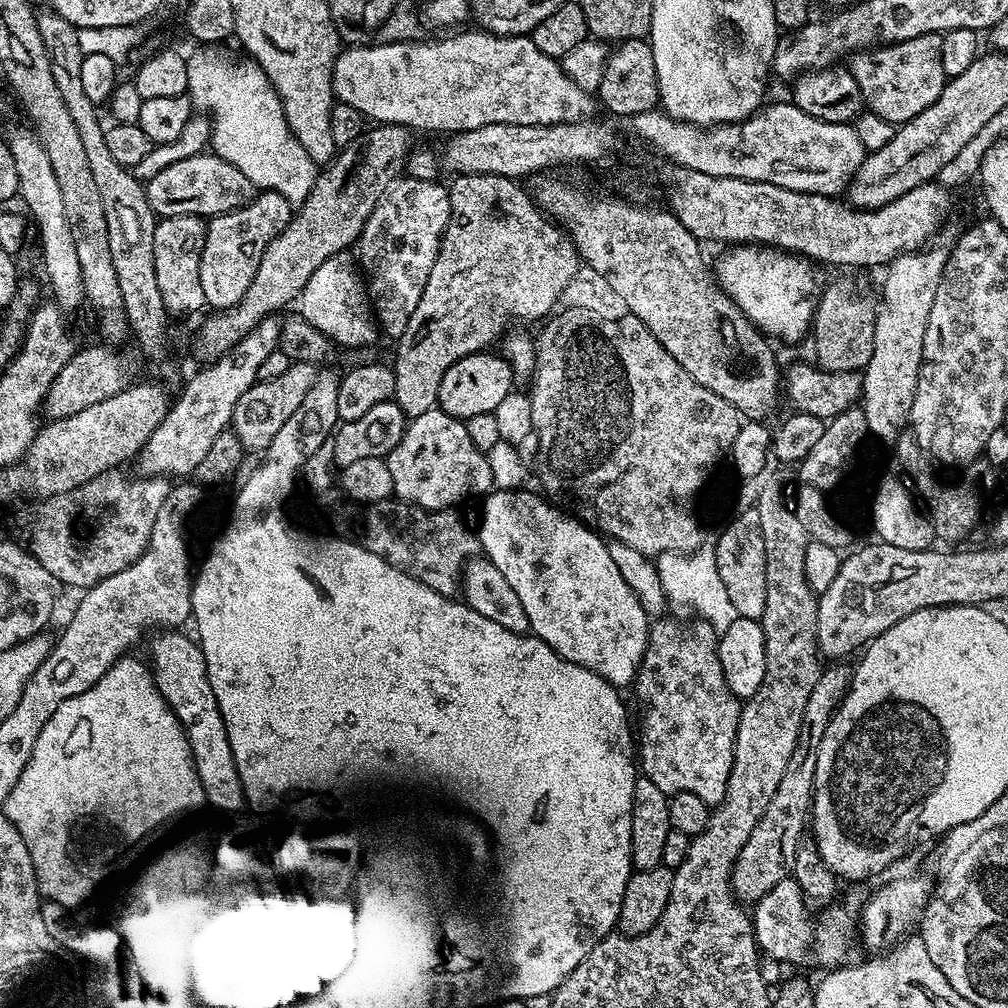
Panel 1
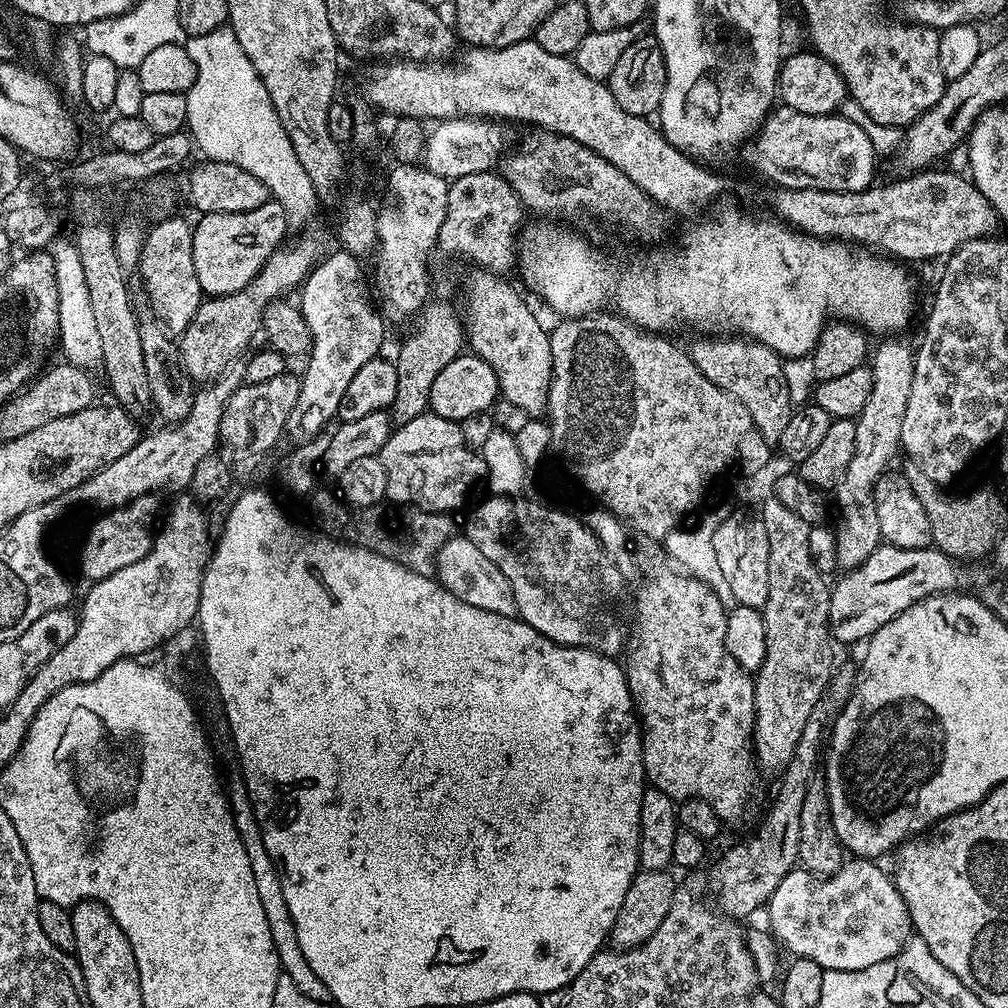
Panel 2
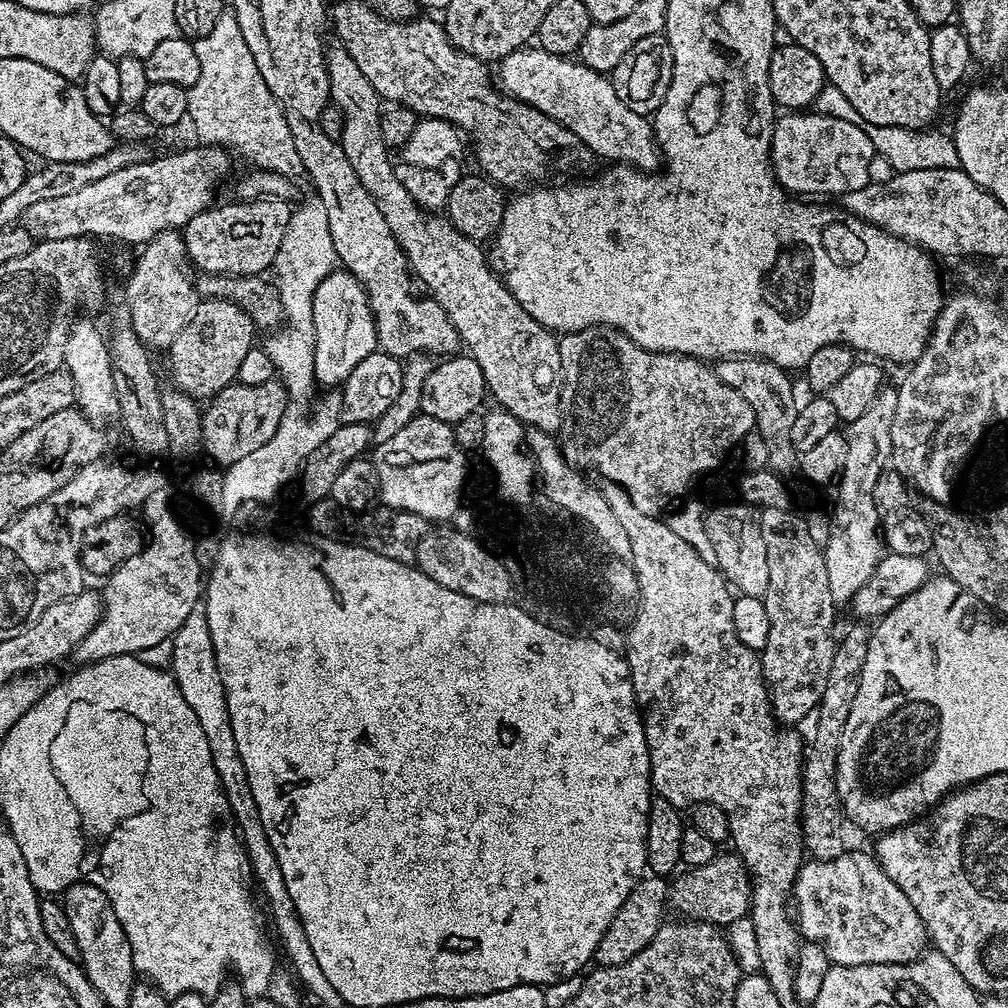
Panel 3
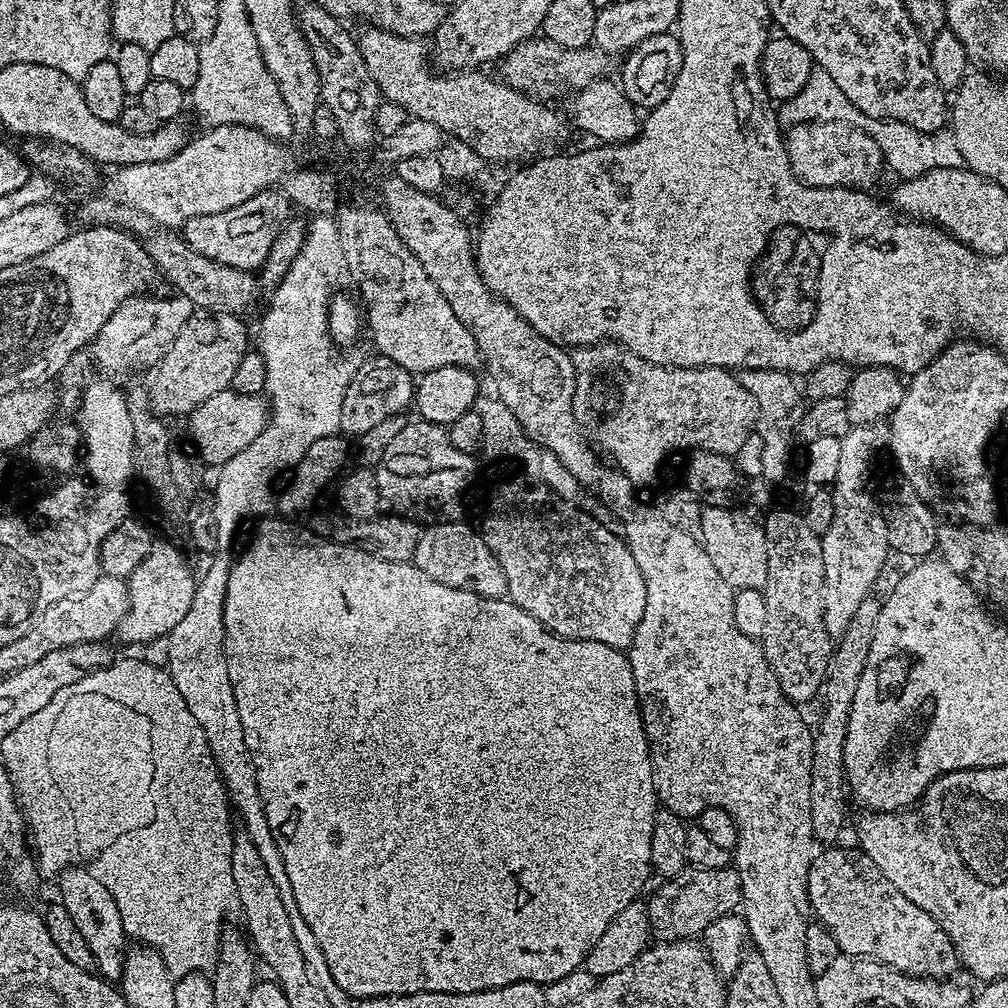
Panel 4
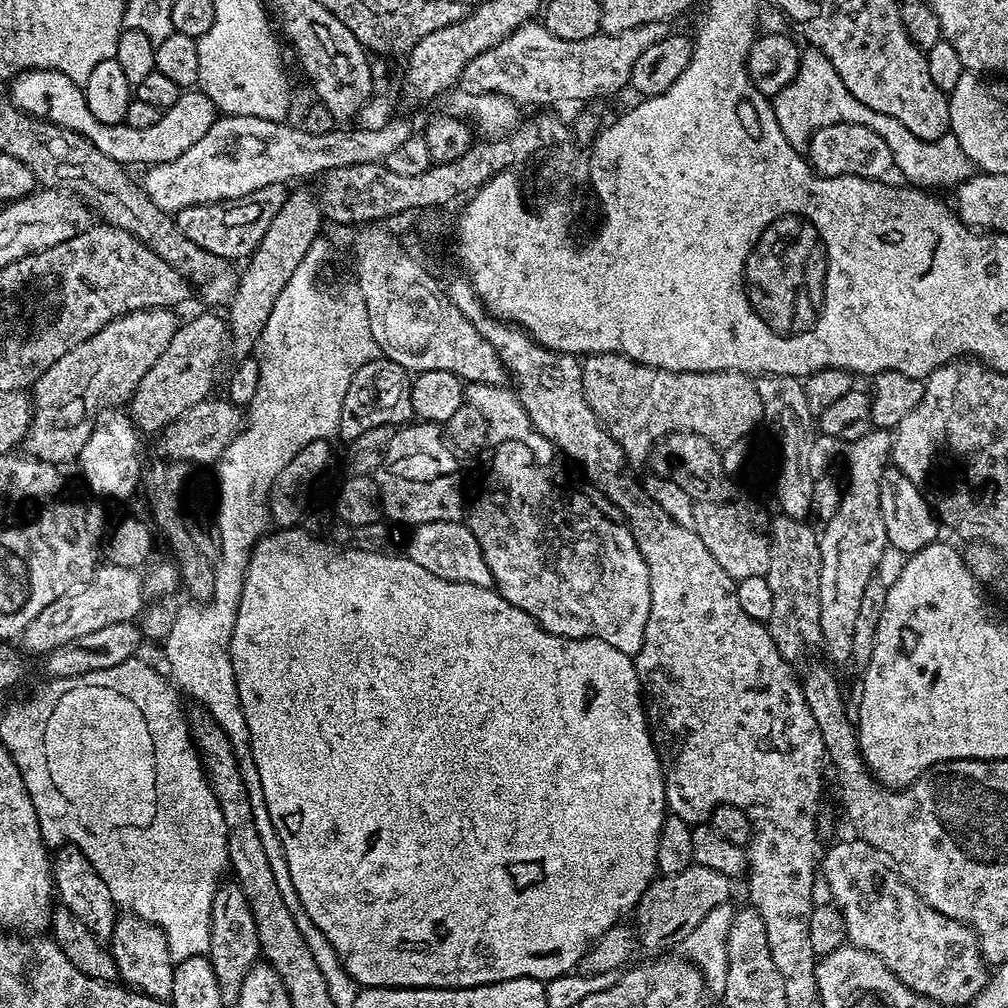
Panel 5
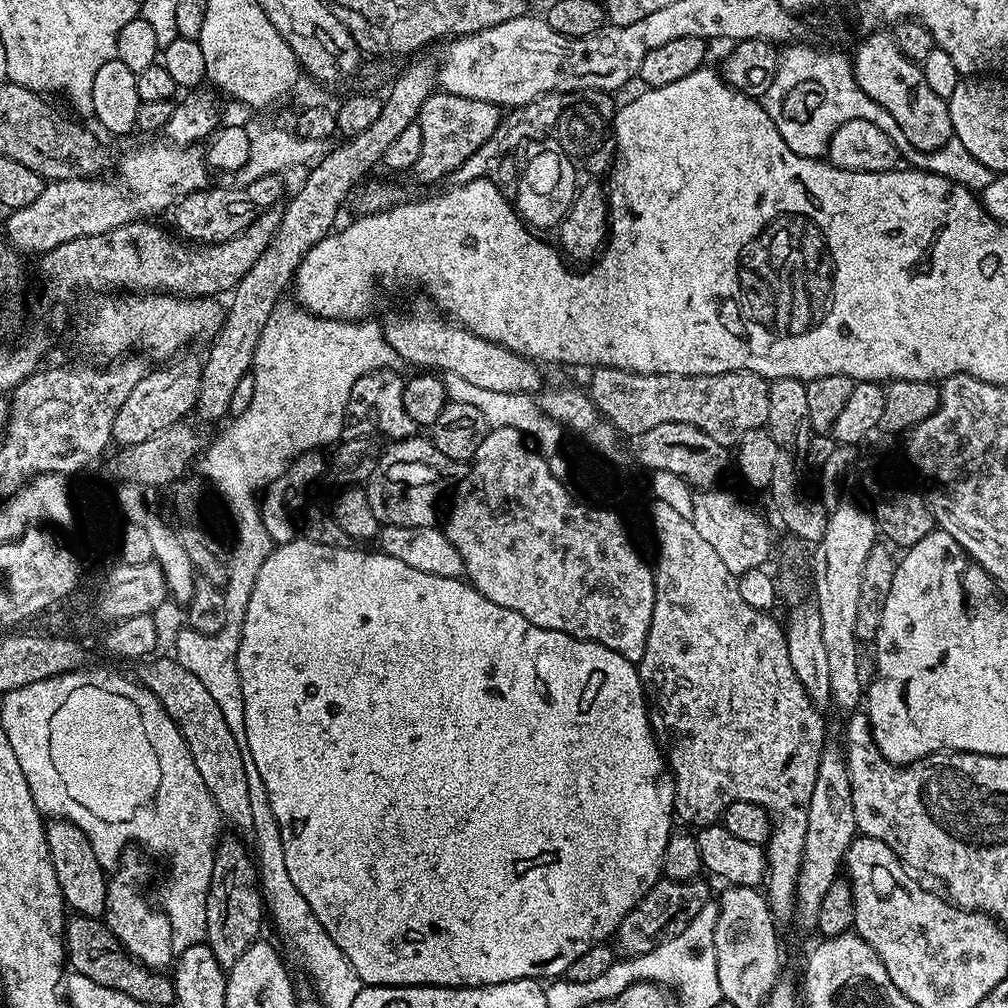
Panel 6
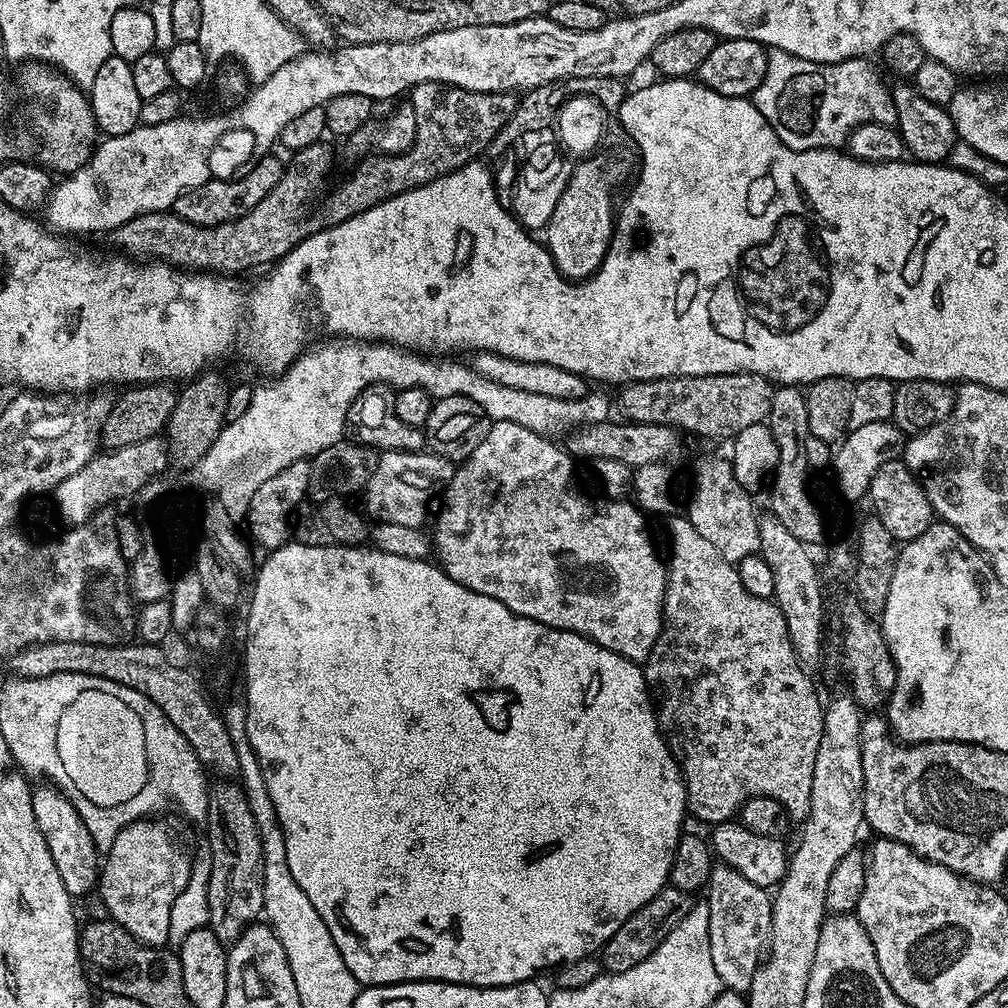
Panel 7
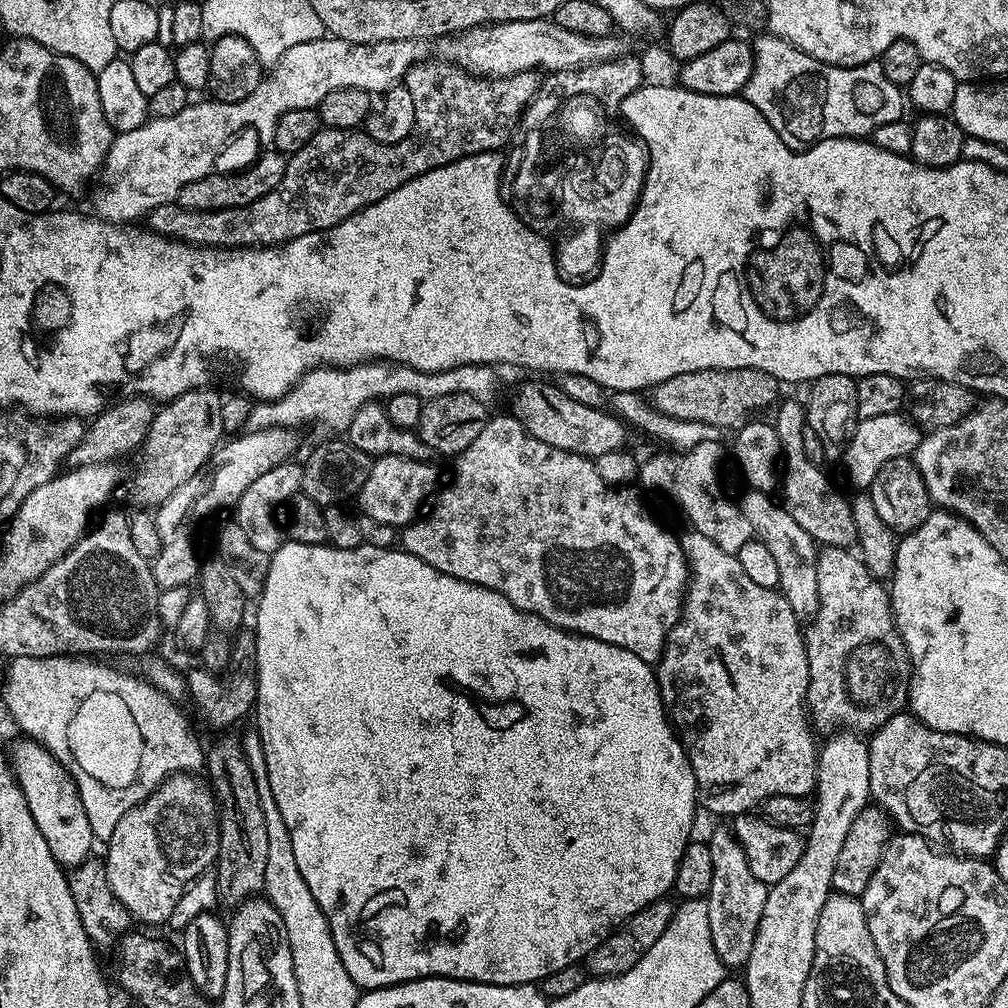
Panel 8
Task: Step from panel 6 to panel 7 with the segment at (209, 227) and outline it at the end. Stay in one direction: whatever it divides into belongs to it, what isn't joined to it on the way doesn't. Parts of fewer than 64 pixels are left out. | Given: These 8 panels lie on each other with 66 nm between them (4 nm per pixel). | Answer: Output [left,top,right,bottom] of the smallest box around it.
[171,154,286,228]

